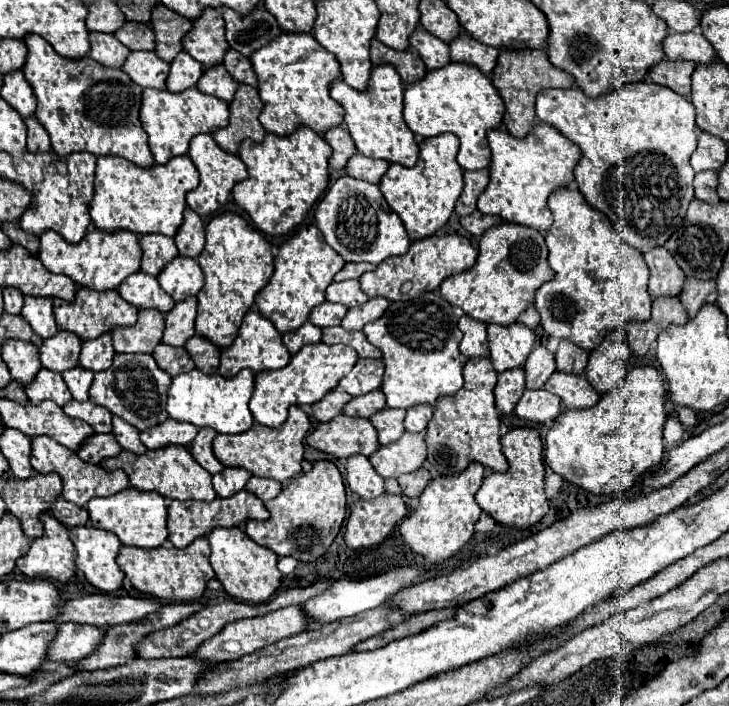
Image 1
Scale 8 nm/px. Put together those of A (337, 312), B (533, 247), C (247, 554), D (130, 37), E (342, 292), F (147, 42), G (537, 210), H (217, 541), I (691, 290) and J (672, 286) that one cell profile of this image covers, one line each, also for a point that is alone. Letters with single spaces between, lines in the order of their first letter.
A
B
C H
D F
E
G
I
J

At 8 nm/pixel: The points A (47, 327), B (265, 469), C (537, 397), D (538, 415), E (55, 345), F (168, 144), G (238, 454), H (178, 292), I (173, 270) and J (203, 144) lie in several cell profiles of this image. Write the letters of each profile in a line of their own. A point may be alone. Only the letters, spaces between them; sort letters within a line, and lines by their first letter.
A
B G
C D
E
F
H I
J

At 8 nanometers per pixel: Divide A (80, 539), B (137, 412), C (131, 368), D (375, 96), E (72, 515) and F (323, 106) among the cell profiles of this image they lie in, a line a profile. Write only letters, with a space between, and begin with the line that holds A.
A
B C
D
E
F

